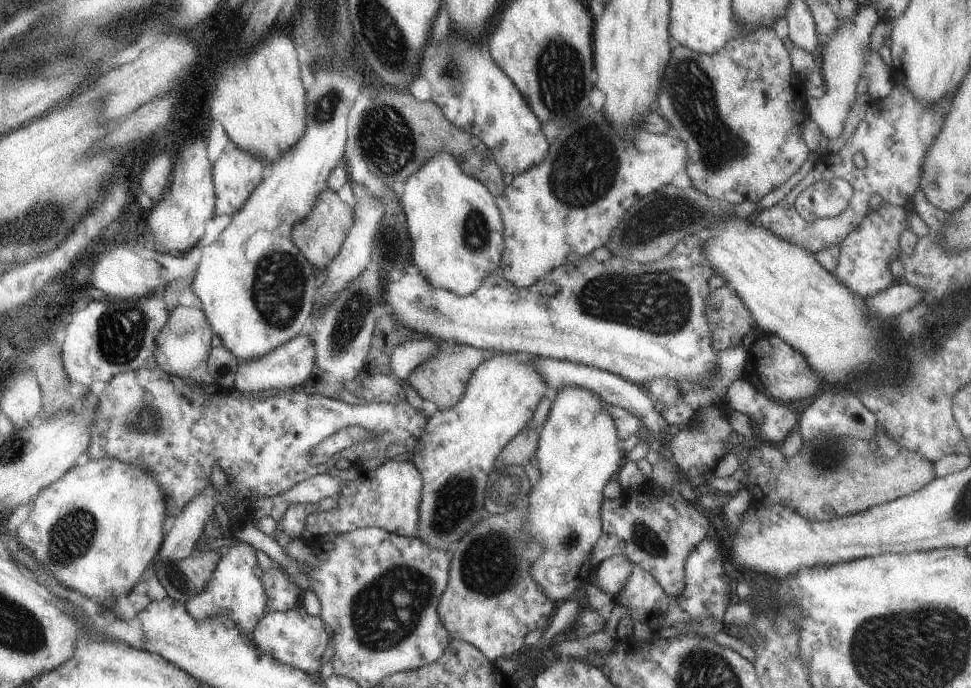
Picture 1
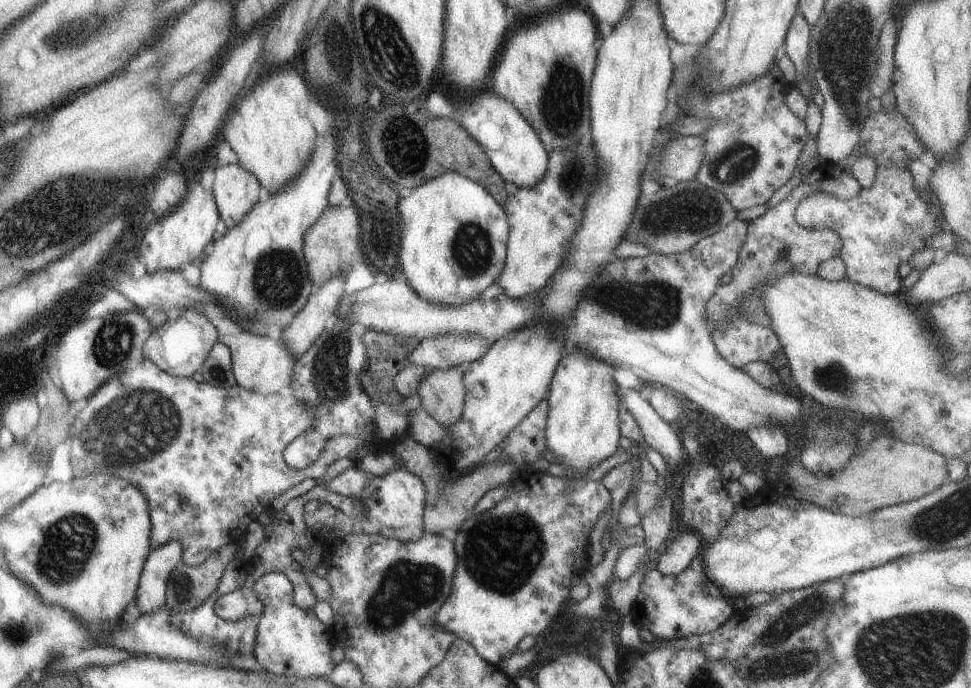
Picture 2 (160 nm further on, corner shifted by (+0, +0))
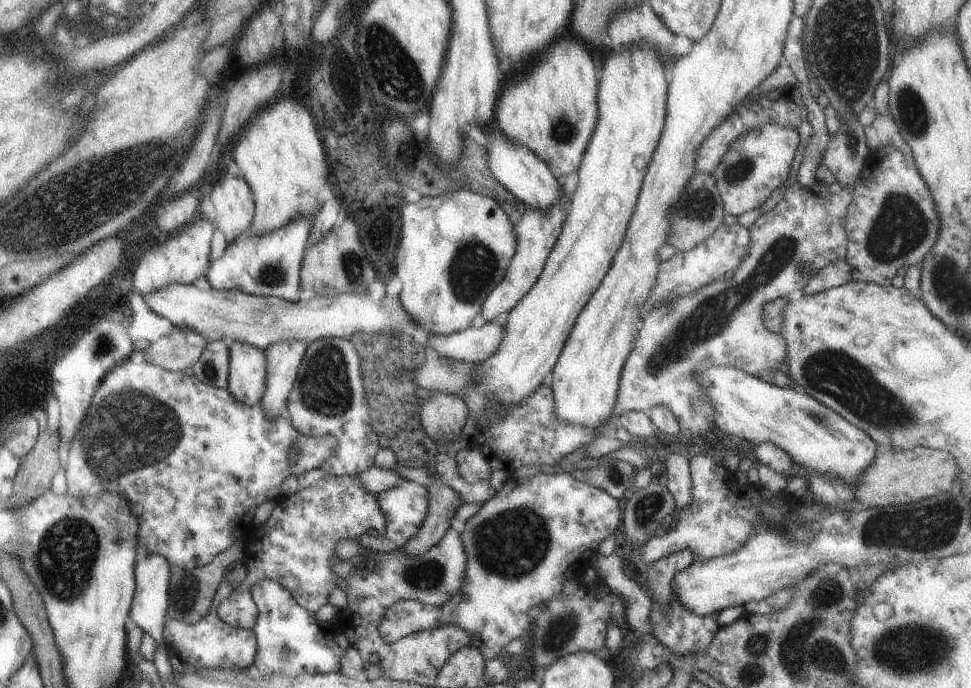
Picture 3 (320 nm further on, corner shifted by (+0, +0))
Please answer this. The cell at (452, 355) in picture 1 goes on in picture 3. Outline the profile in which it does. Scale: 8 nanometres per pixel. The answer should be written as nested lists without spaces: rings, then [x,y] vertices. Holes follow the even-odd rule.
[[[429,392],[419,404],[418,421],[422,432],[435,442],[453,441],[459,436],[467,418],[466,404],[454,394]]]

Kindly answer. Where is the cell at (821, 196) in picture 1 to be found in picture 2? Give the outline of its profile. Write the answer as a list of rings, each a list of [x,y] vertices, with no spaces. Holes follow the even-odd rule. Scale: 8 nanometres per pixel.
[[[883,163],[876,167],[873,182],[867,188],[850,199],[836,192],[815,192],[807,195],[794,210],[794,219],[799,226],[814,230],[831,229],[841,239],[839,258],[844,264],[844,276],[851,282],[869,287],[884,295],[895,295],[902,291],[897,267],[905,262],[914,252],[925,247],[925,239],[941,232],[939,207],[935,204],[933,194],[931,199],[920,197],[915,188],[911,173],[905,168],[891,163]]]

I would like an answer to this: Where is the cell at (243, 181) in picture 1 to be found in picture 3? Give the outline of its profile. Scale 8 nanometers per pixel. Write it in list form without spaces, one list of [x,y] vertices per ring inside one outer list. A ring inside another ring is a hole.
[[[222,174],[209,194],[210,202],[205,208],[213,227],[230,243],[251,224],[254,202],[250,188],[237,174]]]

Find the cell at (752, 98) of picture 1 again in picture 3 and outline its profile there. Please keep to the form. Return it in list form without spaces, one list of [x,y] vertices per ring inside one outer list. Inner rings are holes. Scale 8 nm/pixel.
[[[771,123],[755,127],[734,140],[710,172],[720,194],[724,214],[737,217],[758,208],[775,188],[784,185],[798,144],[797,130]]]

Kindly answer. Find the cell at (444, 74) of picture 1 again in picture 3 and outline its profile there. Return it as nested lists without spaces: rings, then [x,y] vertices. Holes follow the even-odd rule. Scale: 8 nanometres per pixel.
[[[493,124],[483,131],[487,138],[487,143],[484,146],[487,166],[493,178],[505,190],[509,191],[518,202],[522,202],[526,208],[547,209],[553,207],[562,194],[560,185],[547,165],[527,148],[509,141]]]

